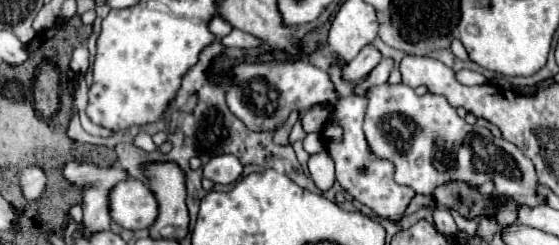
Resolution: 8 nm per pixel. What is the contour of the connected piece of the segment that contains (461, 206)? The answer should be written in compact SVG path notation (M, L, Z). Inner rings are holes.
M447 183L447 185L437 187L433 191L433 195L429 195L429 197L415 195L413 201L409 203L409 207L405 209L405 213L413 213L435 201L457 209L461 215L465 215L469 219L477 219L483 213L483 209L489 205L489 195L481 195L477 189L465 187L465 183Z

